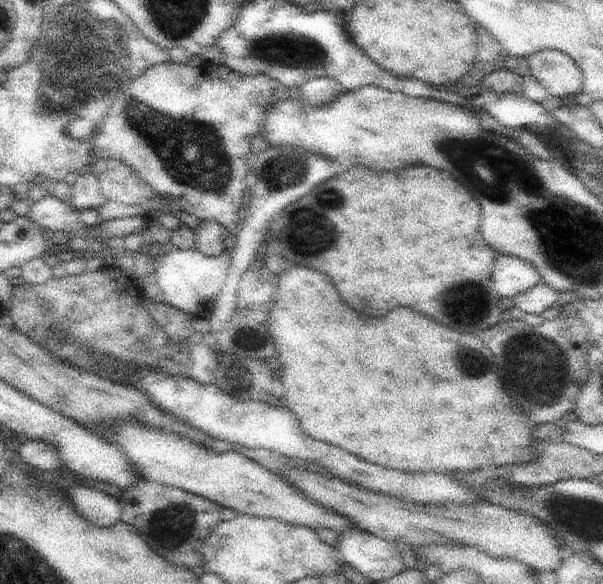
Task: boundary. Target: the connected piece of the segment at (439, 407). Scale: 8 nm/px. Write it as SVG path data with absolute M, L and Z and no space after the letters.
M292 264L290 268L281 272L279 277L279 285L276 289L276 305L270 311L268 329L276 341L278 359L282 361L282 385L286 387L284 399L288 403L287 409L296 415L306 435L341 448L366 462L390 470L411 473L425 474L430 471L470 473L486 467L524 465L524 463L530 463L538 457L538 449L534 447L538 437L534 435L536 427L530 425L530 415L526 415L526 411L522 411L522 407L512 403L510 395L502 386L498 367L494 367L496 365L494 357L490 355L491 352L488 347L478 337L452 331L450 327L444 327L444 325L436 323L434 319L430 319L428 315L418 313L410 307L396 307L380 319L374 319L368 315L358 315L340 297L332 279L328 279L328 275L324 275L316 269L310 269L310 267Z

